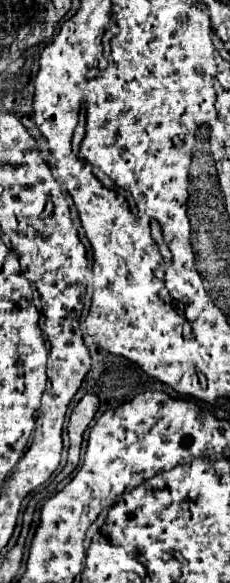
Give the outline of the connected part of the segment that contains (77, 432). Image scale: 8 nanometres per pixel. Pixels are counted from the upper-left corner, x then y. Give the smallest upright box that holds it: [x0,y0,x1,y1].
[69,394,99,464]

